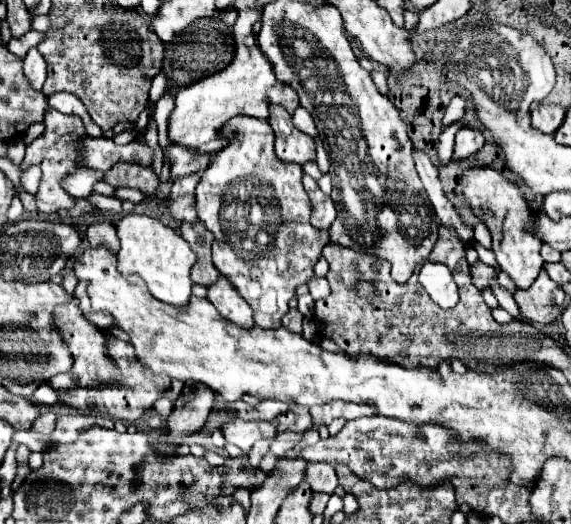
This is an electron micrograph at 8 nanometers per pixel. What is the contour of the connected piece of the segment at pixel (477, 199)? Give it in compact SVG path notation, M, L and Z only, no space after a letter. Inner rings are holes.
M477 165L465 169L461 173L463 197L471 209L483 213L483 221L487 223L492 236L492 250L501 271L505 271L517 287L527 289L539 275L543 267L543 257L539 253L541 245L539 237L535 235L535 225L531 223L531 207L525 201L519 185L507 179L501 171L491 165Z

